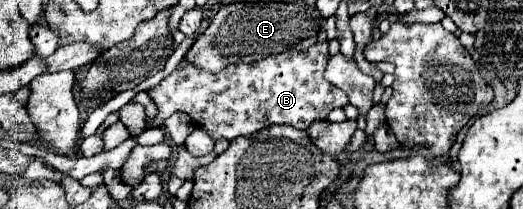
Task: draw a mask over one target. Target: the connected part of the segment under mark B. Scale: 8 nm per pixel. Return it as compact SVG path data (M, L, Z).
M321 42L305 52L287 50L255 64L227 66L217 74L181 62L173 74L149 90L149 96L157 106L157 114L149 126L157 128L171 114L185 112L203 126L213 140L249 136L269 124L289 124L305 130L313 120L327 118L333 108L349 104L345 92L333 88L333 84L323 78L327 58L327 42Z

